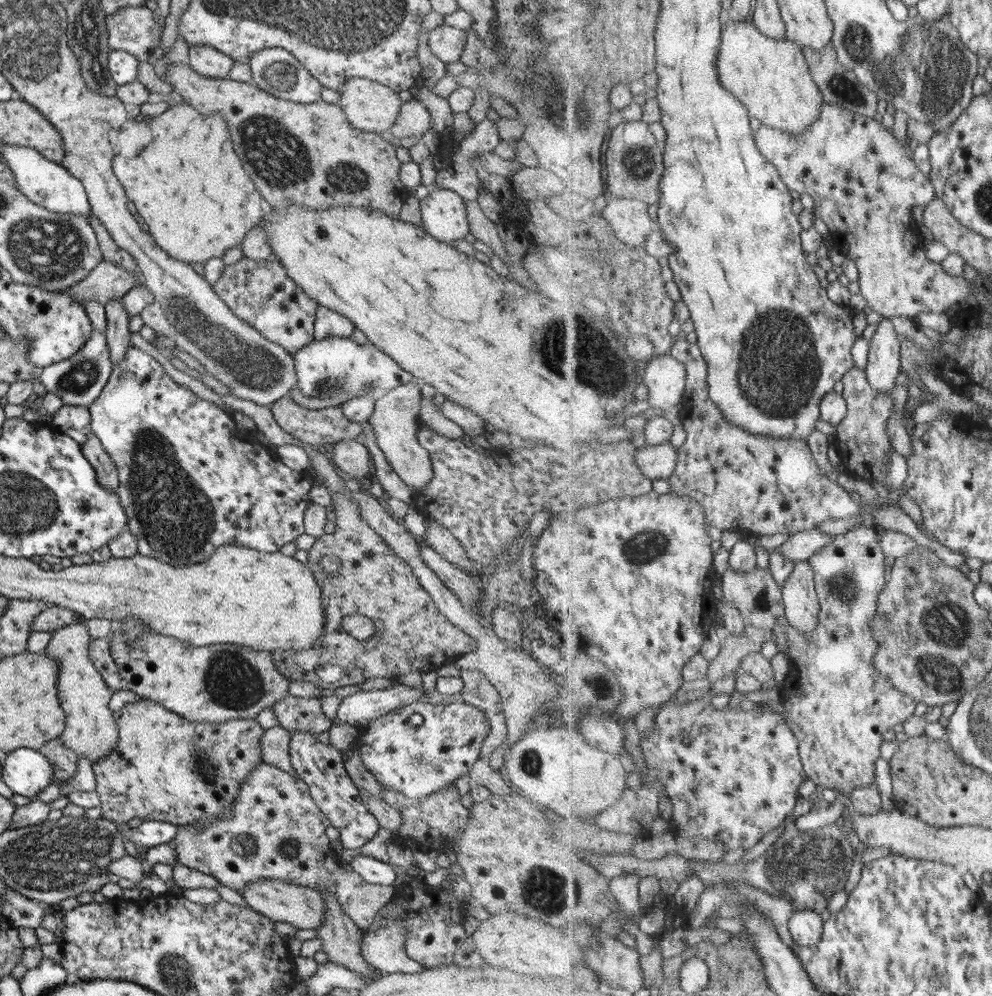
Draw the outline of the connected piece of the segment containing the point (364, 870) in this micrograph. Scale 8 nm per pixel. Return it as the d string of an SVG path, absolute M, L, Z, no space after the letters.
M357 854L349 863L350 872L354 871L363 882L377 886L392 885L395 880L393 868L375 858Z

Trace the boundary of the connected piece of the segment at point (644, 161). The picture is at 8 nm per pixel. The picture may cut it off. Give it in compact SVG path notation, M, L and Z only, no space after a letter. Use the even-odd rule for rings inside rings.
M643 120L617 122L613 124L609 139L605 147L605 190L610 197L639 199L647 204L660 202L661 196L661 179L665 172L664 163L665 144L660 143L653 134L650 124Z

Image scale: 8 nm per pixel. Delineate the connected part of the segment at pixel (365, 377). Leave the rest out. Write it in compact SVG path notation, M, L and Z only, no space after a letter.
M325 337L313 339L309 344L292 354L296 386L303 396L309 398L335 398L341 395L355 395L367 386L373 386L369 395L374 401L395 386L414 383L408 372L401 370L387 355L377 350L371 343L356 343L349 337Z

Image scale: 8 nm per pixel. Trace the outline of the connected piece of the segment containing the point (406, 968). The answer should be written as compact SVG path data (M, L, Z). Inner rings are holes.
M395 921L389 928L379 928L375 932L364 930L360 955L367 964L385 974L415 974L427 969L407 956L403 943L405 928L401 921Z

